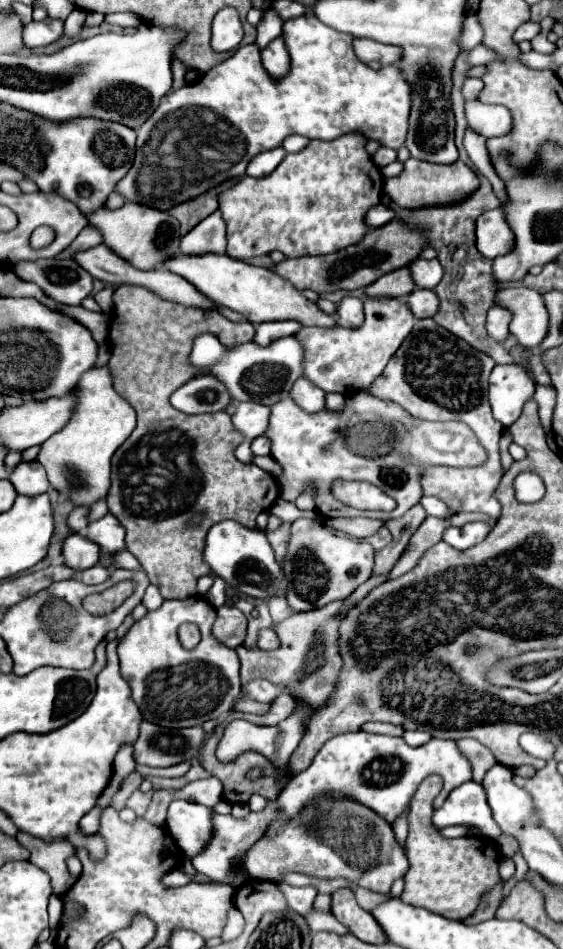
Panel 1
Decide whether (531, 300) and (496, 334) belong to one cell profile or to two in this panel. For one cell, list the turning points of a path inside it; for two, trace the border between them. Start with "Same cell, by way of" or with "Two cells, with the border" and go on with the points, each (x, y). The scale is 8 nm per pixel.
Two cells, with the border (493, 306), (503, 307), (505, 310), (509, 311), (509, 314), (511, 314), (511, 320), (509, 320), (509, 330), (511, 335)

